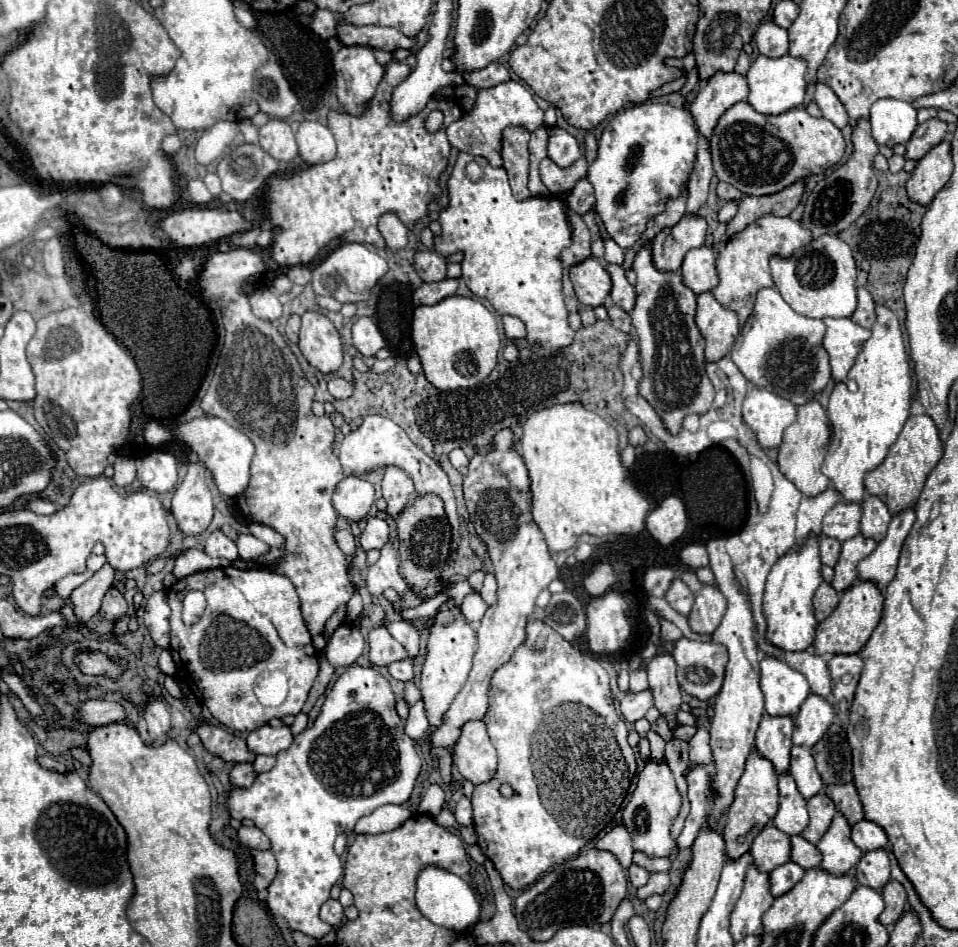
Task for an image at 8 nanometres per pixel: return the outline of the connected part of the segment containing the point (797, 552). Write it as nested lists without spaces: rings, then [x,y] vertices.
[[[810,533],[804,543],[794,545],[772,567],[764,591],[764,615],[768,619],[768,641],[786,651],[804,651],[814,641],[814,607],[812,597],[822,579],[820,563],[820,537]]]

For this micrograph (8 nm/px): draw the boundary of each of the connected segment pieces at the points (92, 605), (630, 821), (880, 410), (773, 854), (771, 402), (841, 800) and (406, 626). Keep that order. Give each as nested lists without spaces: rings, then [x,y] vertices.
[[[104,563],[102,569],[98,569],[86,583],[82,583],[70,593],[72,609],[74,609],[74,615],[78,617],[78,629],[86,627],[86,623],[100,611],[102,597],[112,585],[114,575],[116,575],[116,569]]]
[[[650,761],[638,775],[638,787],[634,789],[634,795],[624,809],[624,827],[634,841],[634,851],[642,851],[650,857],[668,857],[674,847],[670,827],[678,817],[680,805],[682,799],[668,765]]]
[[[876,305],[876,325],[872,325],[870,339],[862,345],[848,377],[858,383],[858,389],[848,391],[846,383],[836,383],[830,393],[828,419],[832,423],[832,443],[822,463],[822,473],[830,477],[832,487],[842,493],[846,503],[862,503],[864,499],[864,475],[876,469],[896,437],[900,435],[912,405],[912,377],[906,363],[906,345],[902,339],[900,323],[896,315]]]
[[[766,825],[754,839],[752,843],[752,857],[754,863],[758,865],[760,871],[770,873],[776,867],[784,865],[790,861],[790,837],[786,833],[782,833],[780,829],[776,829],[774,825]]]
[[[752,387],[746,393],[742,415],[756,433],[758,443],[770,449],[780,445],[784,429],[796,421],[796,405],[764,387]]]
[[[848,783],[848,785],[828,785],[826,787],[826,795],[834,801],[836,809],[848,819],[850,825],[854,825],[854,823],[864,819],[862,803],[860,803],[860,797],[858,797],[858,791],[856,791],[854,783]]]
[[[402,619],[402,621],[396,621],[396,623],[388,623],[386,629],[390,631],[390,635],[392,635],[396,641],[400,641],[400,643],[408,649],[410,657],[416,657],[420,633],[418,633],[418,629],[416,629],[414,623]]]

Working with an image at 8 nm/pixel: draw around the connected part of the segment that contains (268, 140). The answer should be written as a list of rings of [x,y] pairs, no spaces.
[[[270,119],[260,127],[260,147],[276,161],[292,161],[298,155],[294,133],[284,119]]]

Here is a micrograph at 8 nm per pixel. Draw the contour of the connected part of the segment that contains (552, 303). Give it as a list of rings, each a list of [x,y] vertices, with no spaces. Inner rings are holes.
[[[460,153],[452,175],[446,183],[448,187],[448,209],[440,211],[440,225],[442,233],[434,235],[434,247],[442,257],[448,257],[456,251],[464,253],[462,259],[462,279],[470,287],[470,291],[478,297],[484,297],[492,303],[498,315],[514,315],[522,319],[526,325],[526,341],[530,345],[538,343],[544,349],[564,349],[572,345],[574,331],[568,325],[568,309],[564,305],[564,291],[562,291],[562,261],[560,251],[566,249],[572,241],[572,229],[568,223],[568,205],[564,199],[556,195],[546,197],[528,197],[524,201],[514,199],[508,175],[504,167],[492,167],[484,157],[472,157],[468,153]],[[476,159],[482,169],[482,181],[462,181],[462,171],[468,161]]]

